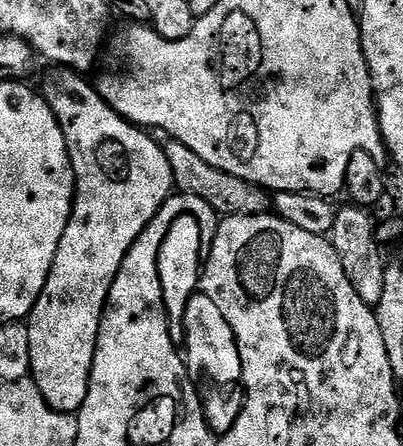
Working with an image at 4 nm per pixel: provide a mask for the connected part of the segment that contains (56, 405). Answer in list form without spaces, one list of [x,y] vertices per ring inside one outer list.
[[[53,67],[50,70],[39,89],[57,116],[65,136],[73,164],[75,196],[67,231],[63,231],[63,239],[59,239],[59,251],[55,251],[55,263],[51,263],[47,283],[27,318],[31,339],[29,371],[31,380],[39,387],[43,399],[50,407],[60,413],[73,415],[87,399],[101,316],[109,298],[111,283],[115,283],[115,275],[119,275],[119,267],[123,267],[127,251],[131,251],[135,239],[139,239],[147,223],[155,219],[175,186],[171,163],[167,163],[164,148],[160,144],[156,145],[144,128],[134,125],[126,117],[120,117],[98,95],[96,88],[90,82],[89,85],[85,82],[86,78],[82,74],[64,67]]]

